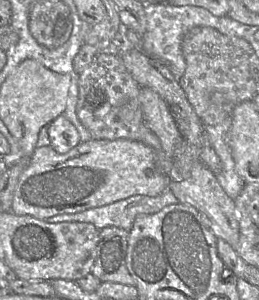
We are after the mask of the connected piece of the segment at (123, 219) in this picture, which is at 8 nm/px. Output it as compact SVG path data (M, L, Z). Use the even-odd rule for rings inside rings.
M170 189L158 196L135 195L117 202L74 214L61 214L45 219L52 224L61 222L92 223L98 230L115 226L130 231L140 215L159 212L168 205L180 203Z

